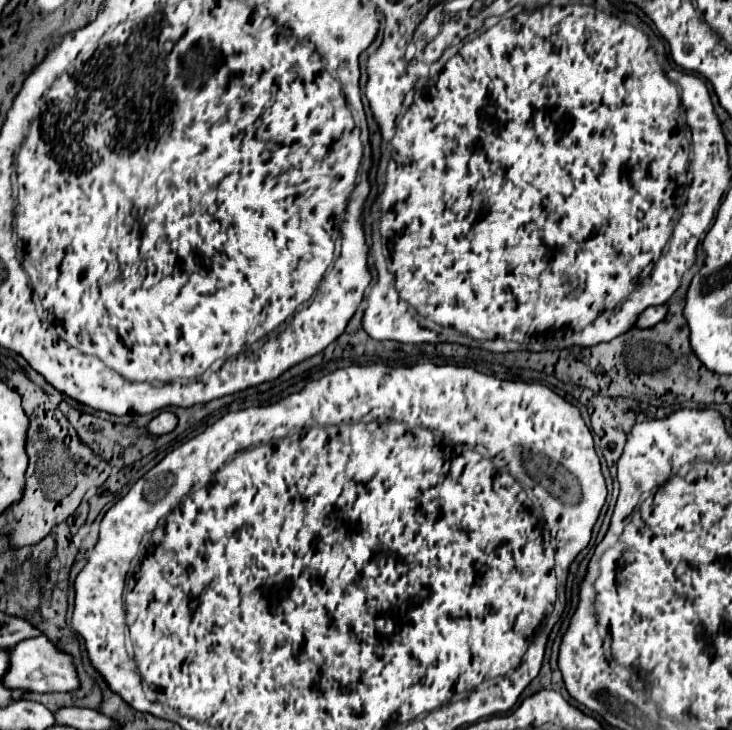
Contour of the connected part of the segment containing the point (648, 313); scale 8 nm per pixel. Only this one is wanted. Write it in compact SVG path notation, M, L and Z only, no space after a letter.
M662 304L662 306L650 306L650 308L646 308L644 314L638 318L638 324L636 324L636 326L640 326L640 328L654 326L654 324L662 322L662 320L666 318L666 314L668 314L668 306L666 306L666 304Z

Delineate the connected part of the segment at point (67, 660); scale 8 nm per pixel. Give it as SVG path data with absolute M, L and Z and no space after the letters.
M46 636L30 638L10 648L10 670L4 676L4 686L8 688L24 688L32 692L74 692L80 688L80 678L76 676L74 658L66 652L60 652L56 644L52 644Z

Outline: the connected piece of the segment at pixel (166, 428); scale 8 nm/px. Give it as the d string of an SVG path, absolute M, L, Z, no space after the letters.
M160 412L150 424L148 424L148 430L156 436L162 436L162 434L168 434L172 432L174 428L178 426L178 416L174 412Z

